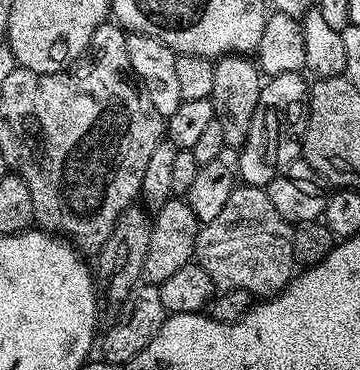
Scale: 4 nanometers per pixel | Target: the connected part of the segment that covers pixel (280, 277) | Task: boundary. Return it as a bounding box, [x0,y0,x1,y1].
[194,186,295,298]

